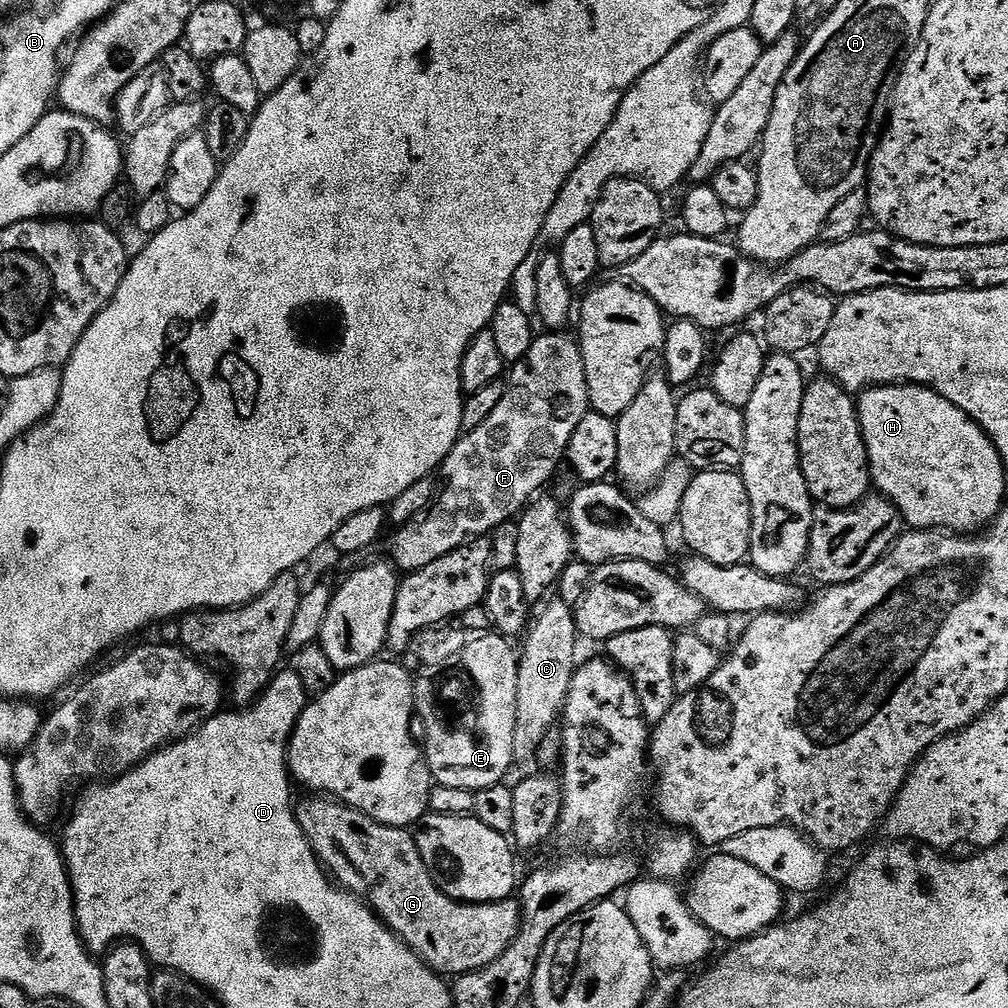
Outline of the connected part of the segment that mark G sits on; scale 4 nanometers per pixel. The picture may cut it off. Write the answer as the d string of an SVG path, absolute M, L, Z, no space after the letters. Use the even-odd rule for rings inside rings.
M308 799L312 800L304 800L301 804L299 801L295 805L296 821L302 826L321 864L347 891L359 896L432 971L448 978L459 978L467 972L490 966L490 962L494 962L512 945L520 933L522 909L519 899L495 900L489 904L461 904L459 900L452 900L440 889L437 877L422 858L415 835L408 828L380 824L338 800Z

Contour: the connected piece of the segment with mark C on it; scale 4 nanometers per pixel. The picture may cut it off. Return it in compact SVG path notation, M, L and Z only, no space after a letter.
M559 598L552 599L543 605L545 608L541 610L540 617L537 620L535 617L531 621L530 631L523 641L524 650L521 649L518 660L514 748L516 760L520 762L531 757L533 759L539 753L544 737L552 730L552 724L555 720L557 723L563 711L569 684L578 667L576 648L580 640L576 630L576 613L573 605Z

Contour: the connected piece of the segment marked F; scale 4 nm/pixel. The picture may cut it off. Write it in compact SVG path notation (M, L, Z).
M548 330L543 334L545 336L537 335L524 357L517 364L511 365L506 376L502 402L498 402L496 409L490 413L490 418L486 418L486 422L482 422L478 430L464 432L440 465L438 495L432 505L422 510L422 514L415 516L408 524L395 529L396 533L388 544L388 552L392 555L391 563L401 573L422 570L430 566L430 562L438 562L438 558L450 554L455 548L465 547L471 541L468 540L471 536L487 537L495 533L500 525L516 518L512 516L518 515L520 511L521 515L537 495L535 492L551 482L556 467L567 457L570 434L574 434L578 422L582 422L582 418L590 410L586 366L580 341L575 335L567 336L569 333L564 330Z

